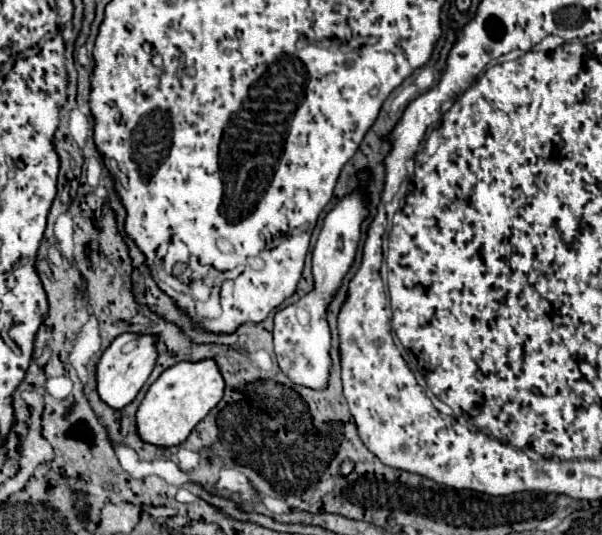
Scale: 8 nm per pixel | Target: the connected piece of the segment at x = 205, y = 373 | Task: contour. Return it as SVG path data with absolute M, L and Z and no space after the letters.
M213 360L179 362L167 368L147 390L137 410L137 432L147 444L171 448L187 440L193 428L219 404L223 398L225 382Z

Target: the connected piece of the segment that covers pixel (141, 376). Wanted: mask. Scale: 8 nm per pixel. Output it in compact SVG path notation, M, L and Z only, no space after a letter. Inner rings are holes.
M121 334L103 352L103 356L97 362L97 392L107 406L111 406L113 410L123 410L129 402L133 402L133 398L137 396L137 392L141 390L141 386L145 384L155 366L157 352L153 344L153 336Z

